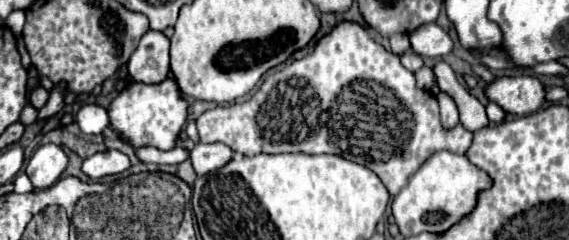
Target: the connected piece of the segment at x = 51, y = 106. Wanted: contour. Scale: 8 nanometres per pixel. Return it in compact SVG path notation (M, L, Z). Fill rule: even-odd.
M56 84L54 90L50 92L46 106L38 112L38 122L44 122L44 120L56 116L64 108L64 94L66 94L66 84Z

